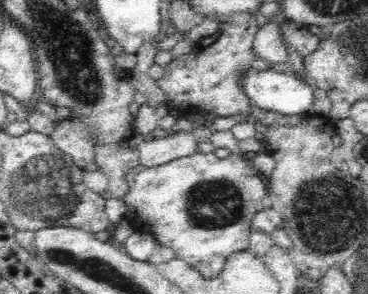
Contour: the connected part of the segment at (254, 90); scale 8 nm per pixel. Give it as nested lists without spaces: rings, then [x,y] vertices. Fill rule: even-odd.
[[[273,69],[249,71],[245,79],[245,93],[253,105],[283,115],[309,113],[315,103],[313,85],[301,81],[293,73],[277,73]]]

